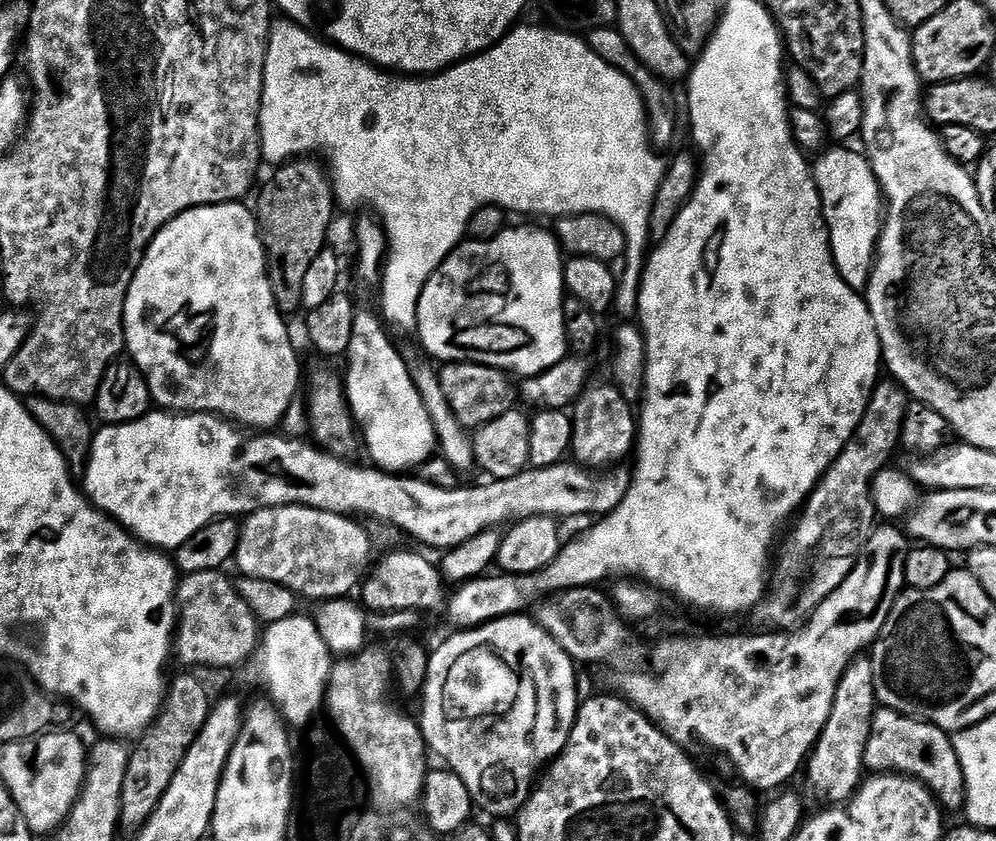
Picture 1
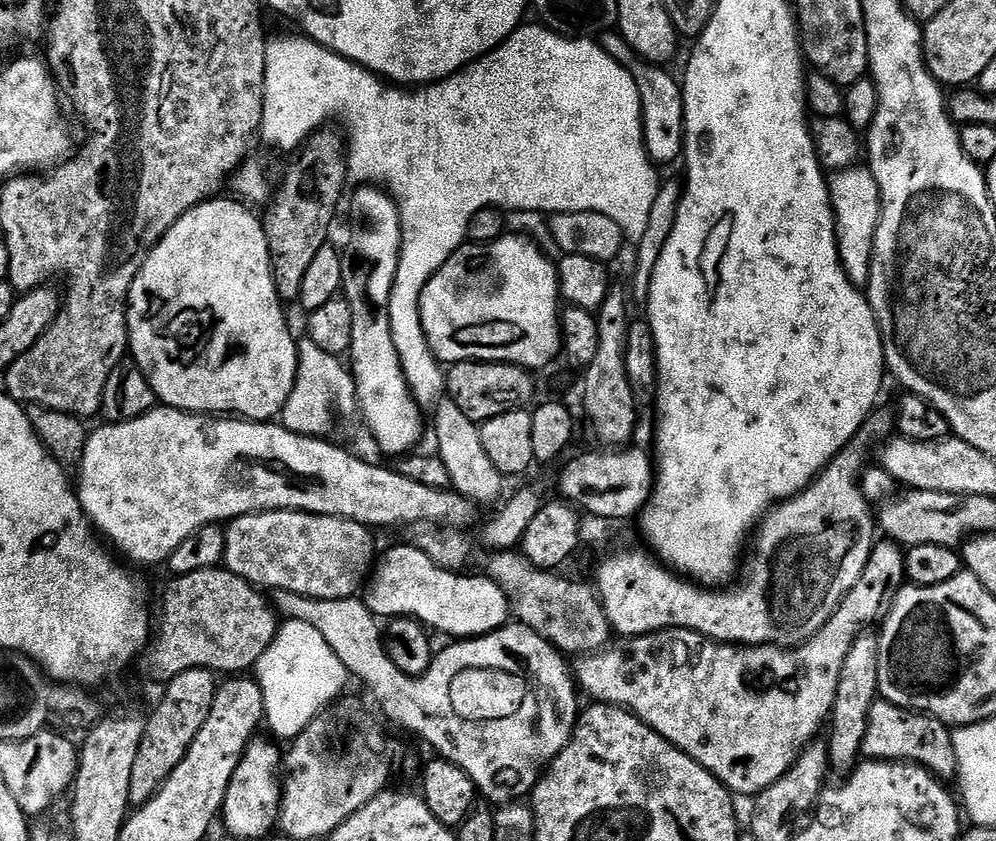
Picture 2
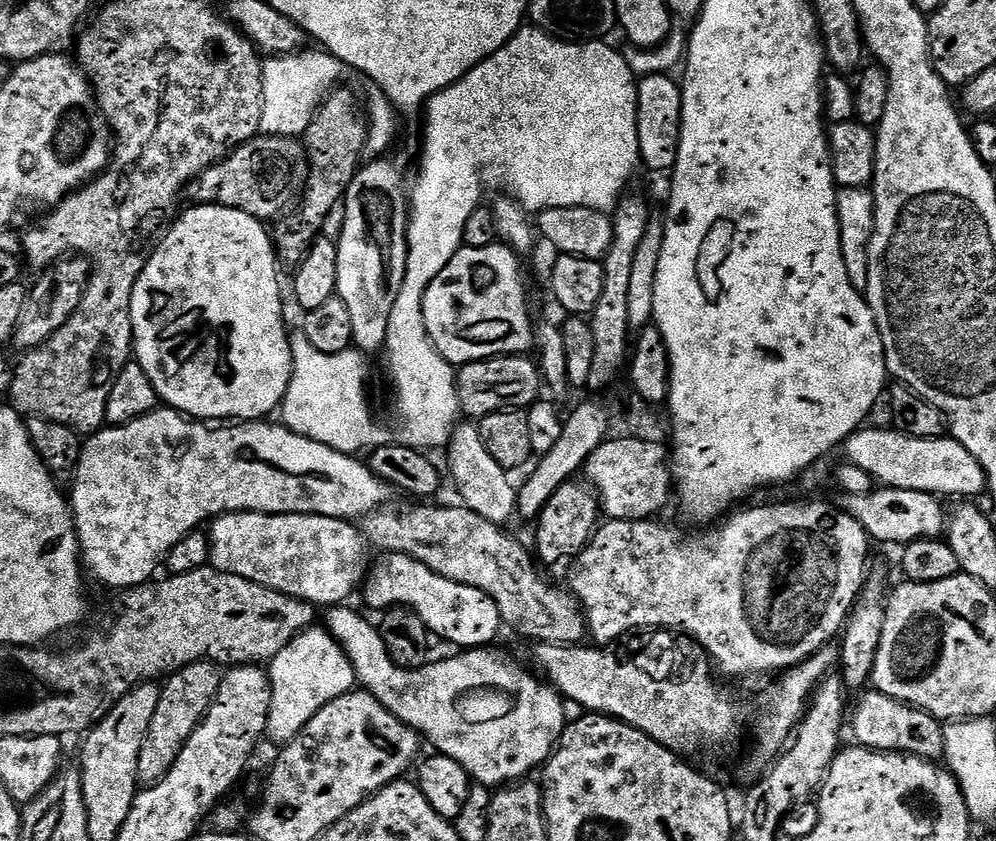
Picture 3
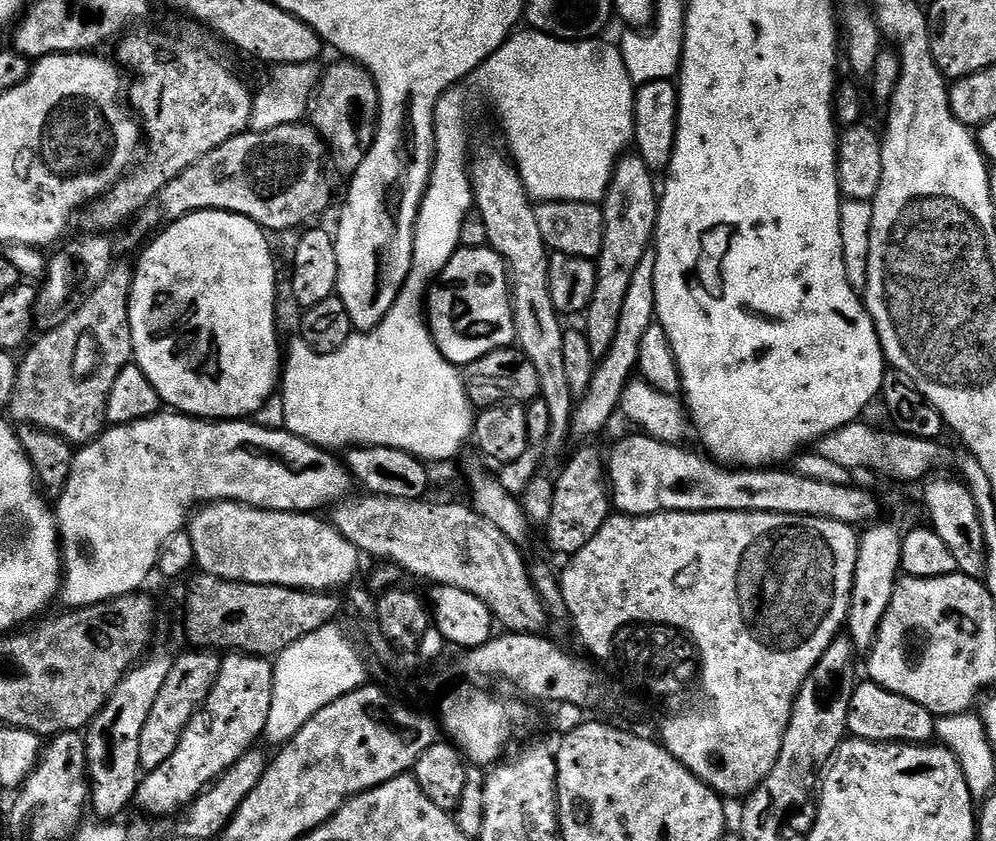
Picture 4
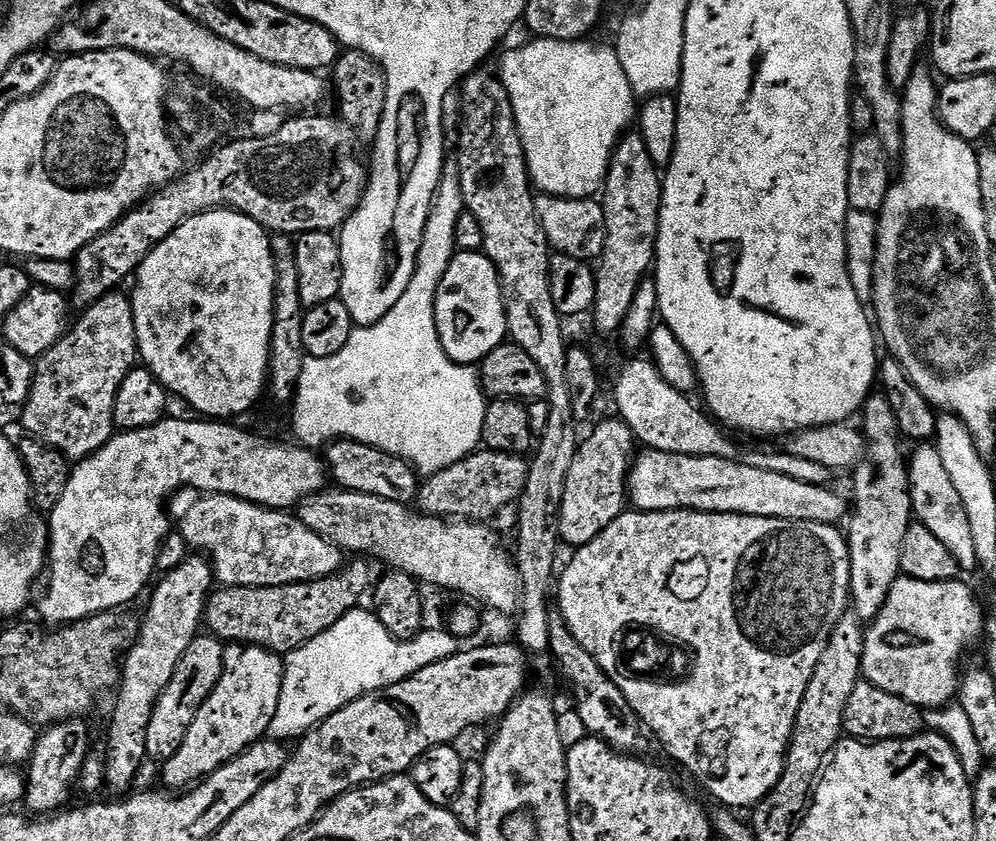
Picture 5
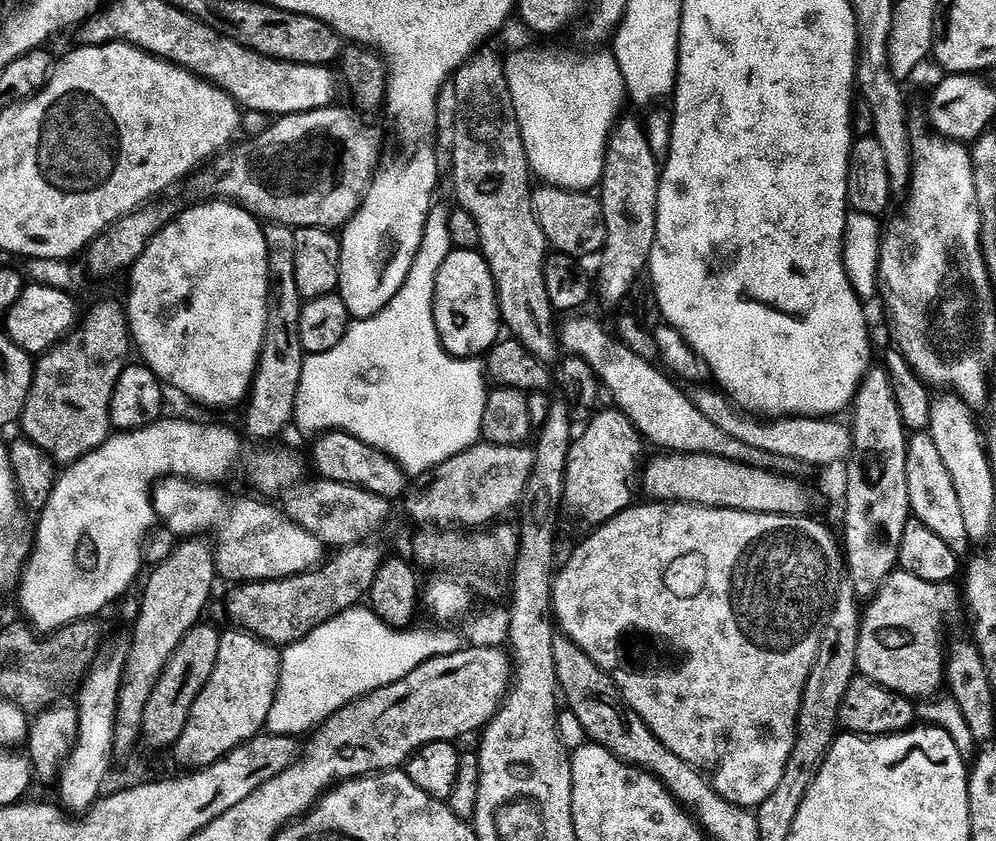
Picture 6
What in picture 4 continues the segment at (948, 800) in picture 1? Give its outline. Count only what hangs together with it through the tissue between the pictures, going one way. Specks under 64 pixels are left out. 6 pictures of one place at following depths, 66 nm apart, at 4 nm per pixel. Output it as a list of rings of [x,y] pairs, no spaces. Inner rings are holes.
[[[857,683],[850,698],[848,731],[858,740],[875,744],[926,744],[936,736],[936,722],[937,717],[926,706],[918,706],[918,702],[910,702],[910,698],[902,698],[902,694],[894,694],[881,684]]]

